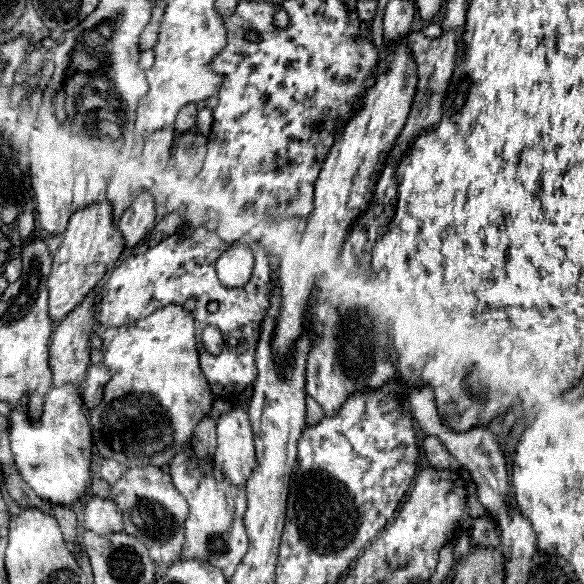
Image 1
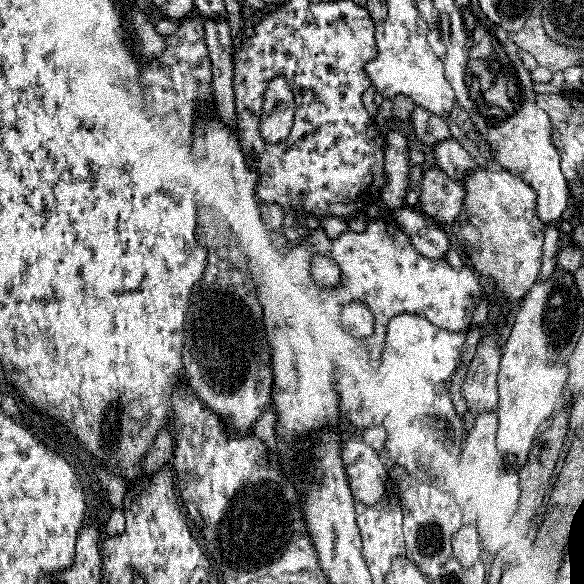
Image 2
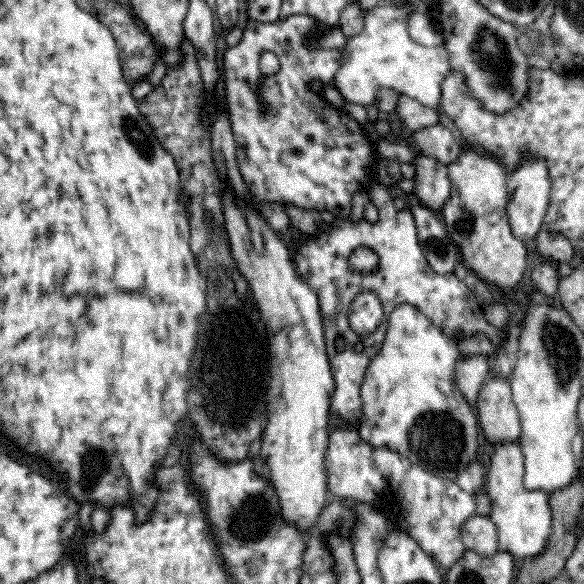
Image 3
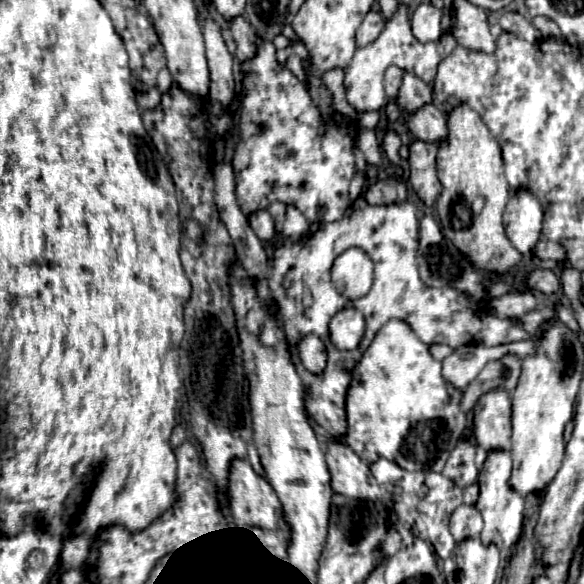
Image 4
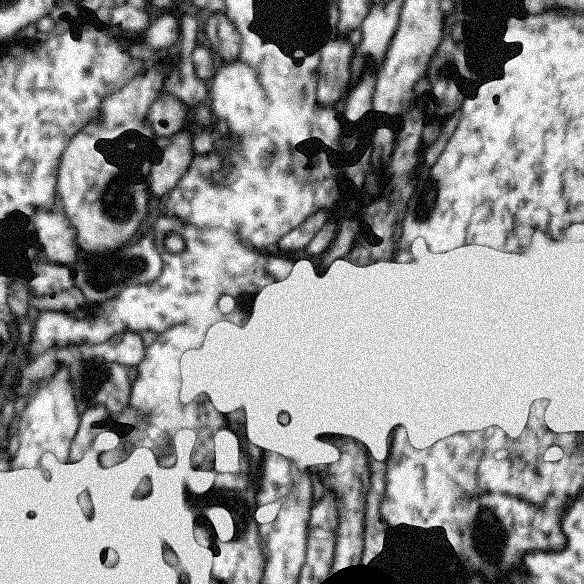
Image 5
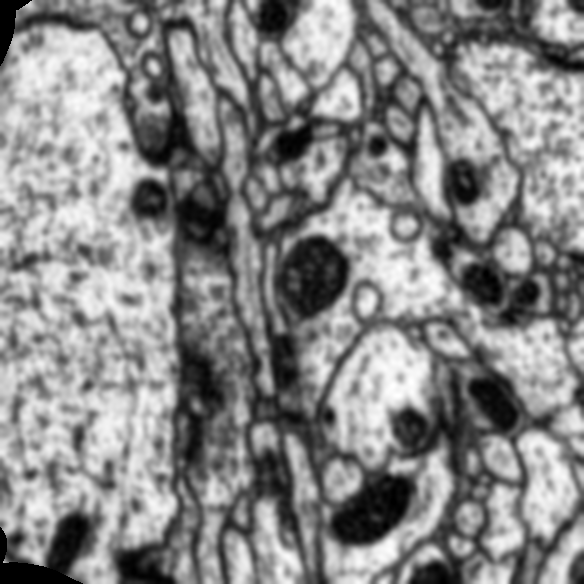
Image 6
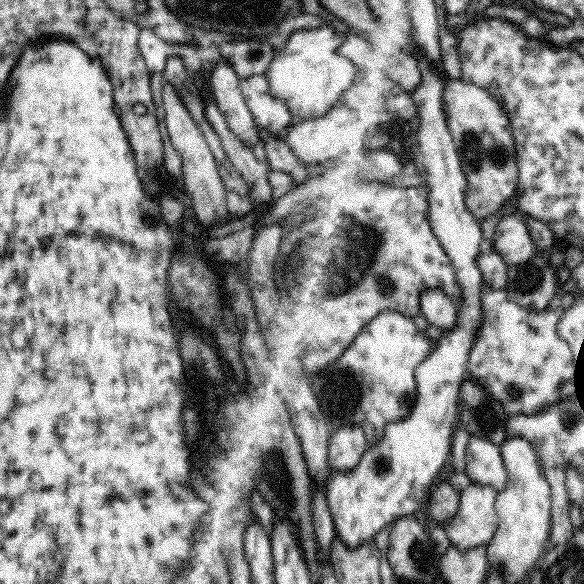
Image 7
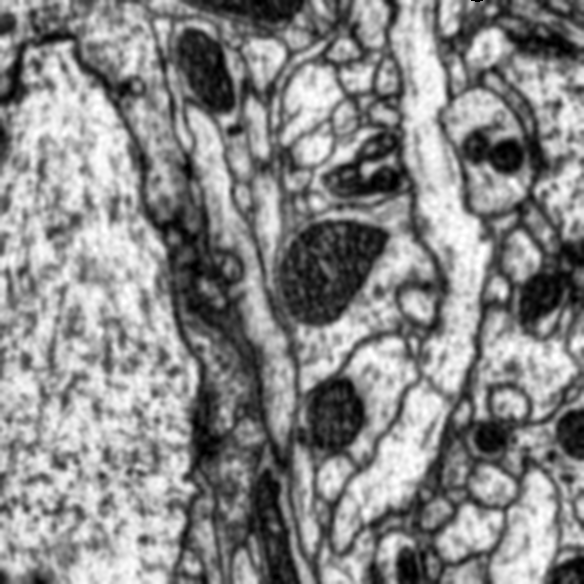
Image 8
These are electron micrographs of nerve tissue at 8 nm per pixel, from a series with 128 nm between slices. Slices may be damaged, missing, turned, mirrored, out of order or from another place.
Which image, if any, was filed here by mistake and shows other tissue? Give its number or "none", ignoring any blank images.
none

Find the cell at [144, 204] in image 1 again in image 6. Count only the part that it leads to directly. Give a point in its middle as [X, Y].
[401, 126]

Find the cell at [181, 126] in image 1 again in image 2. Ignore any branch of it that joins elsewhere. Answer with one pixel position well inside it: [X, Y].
[402, 106]

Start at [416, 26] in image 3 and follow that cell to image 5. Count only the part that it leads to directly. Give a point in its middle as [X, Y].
[161, 34]

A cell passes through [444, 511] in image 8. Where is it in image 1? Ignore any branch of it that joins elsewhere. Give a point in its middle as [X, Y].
[102, 517]

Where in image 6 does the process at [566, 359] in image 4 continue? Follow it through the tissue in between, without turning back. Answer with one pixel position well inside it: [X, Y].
[552, 498]

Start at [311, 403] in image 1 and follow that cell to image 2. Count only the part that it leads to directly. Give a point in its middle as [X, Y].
[264, 430]

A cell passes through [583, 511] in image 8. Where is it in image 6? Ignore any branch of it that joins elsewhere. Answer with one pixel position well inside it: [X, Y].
[327, 257]

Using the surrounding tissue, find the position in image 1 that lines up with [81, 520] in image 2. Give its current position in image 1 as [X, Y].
[521, 511]

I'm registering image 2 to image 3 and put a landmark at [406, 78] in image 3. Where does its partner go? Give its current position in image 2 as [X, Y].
[414, 78]

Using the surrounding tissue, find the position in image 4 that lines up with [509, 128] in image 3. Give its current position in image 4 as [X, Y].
[503, 122]

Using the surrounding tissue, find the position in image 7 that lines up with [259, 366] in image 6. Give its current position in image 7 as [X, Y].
[261, 355]

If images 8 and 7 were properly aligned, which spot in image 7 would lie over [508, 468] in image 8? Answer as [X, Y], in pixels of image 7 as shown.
[501, 460]

